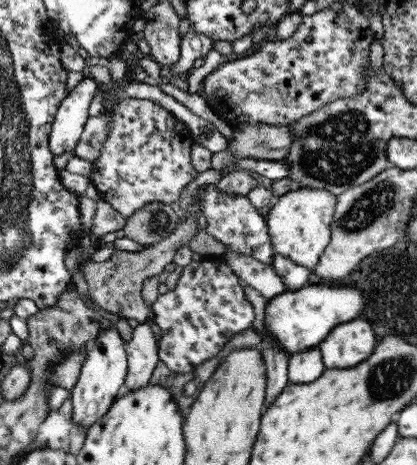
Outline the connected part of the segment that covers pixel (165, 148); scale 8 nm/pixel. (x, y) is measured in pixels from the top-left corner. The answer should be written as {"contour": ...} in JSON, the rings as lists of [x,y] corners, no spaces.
{"contour":[[[118,89],[117,100],[104,104],[102,112],[110,116],[109,133],[101,146],[99,156],[91,163],[90,182],[100,199],[109,204],[119,215],[127,218],[139,208],[150,203],[170,205],[178,203],[179,195],[198,174],[189,164],[189,150],[194,144],[185,124],[177,120],[168,110],[150,100],[129,98]]]}

